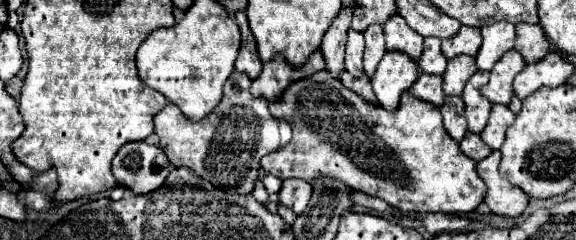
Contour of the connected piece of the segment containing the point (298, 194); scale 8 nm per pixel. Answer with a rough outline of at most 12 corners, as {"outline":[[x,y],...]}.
{"outline":[[282,181],[280,203],[300,215],[312,197],[306,181]]}

